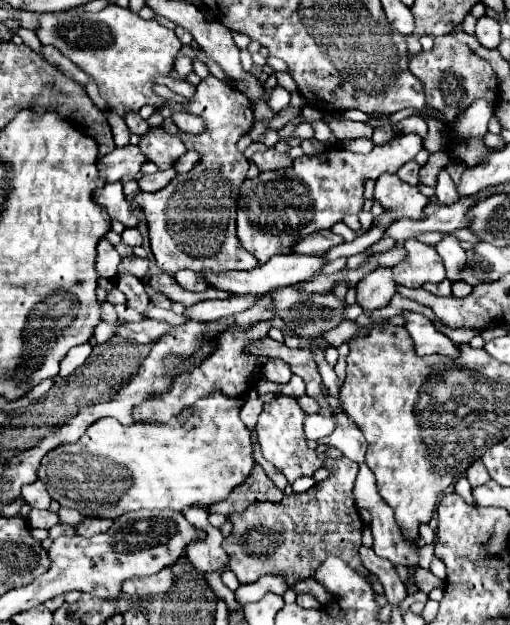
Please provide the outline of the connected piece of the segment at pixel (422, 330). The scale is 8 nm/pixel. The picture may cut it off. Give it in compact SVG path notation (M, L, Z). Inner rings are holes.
M403 312L407 324L405 328L409 330L413 342L415 342L415 350L421 356L427 354L443 354L449 358L457 358L459 356L459 344L455 344L451 338L447 338L443 332L439 332L435 328L435 324L425 318L423 314L415 314L415 312Z

